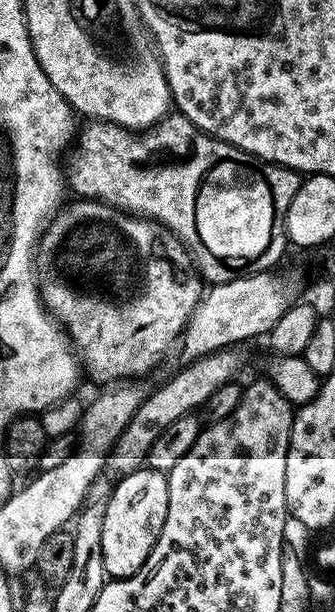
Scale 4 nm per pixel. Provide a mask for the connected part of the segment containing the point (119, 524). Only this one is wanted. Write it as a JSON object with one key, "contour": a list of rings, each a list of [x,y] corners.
{"contour":[[[140,469],[122,476],[114,484],[111,500],[105,509],[105,525],[101,529],[101,553],[111,579],[128,579],[149,557],[165,525],[169,509],[169,485],[162,471]]]}

